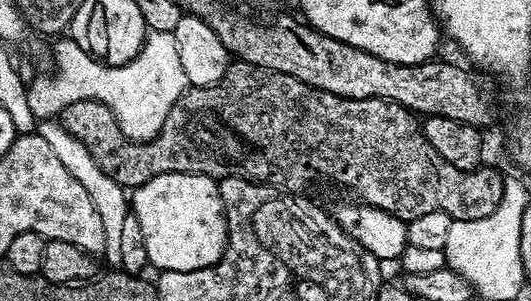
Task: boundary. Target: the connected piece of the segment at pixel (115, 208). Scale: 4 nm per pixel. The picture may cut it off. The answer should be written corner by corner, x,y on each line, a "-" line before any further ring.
44,119
39,122
39,125
36,129
37,133
46,143
49,143
50,149
54,151
54,155
57,155
58,161
70,172
71,177
78,180
78,183
81,183
82,187
86,188
86,193
102,220
104,235
104,251
102,255
109,264
108,267
112,269
120,268
122,263
120,236
122,235
123,220
130,215
130,201
125,188
106,175
96,165
96,161
94,161
88,149
80,141
68,134
57,120

